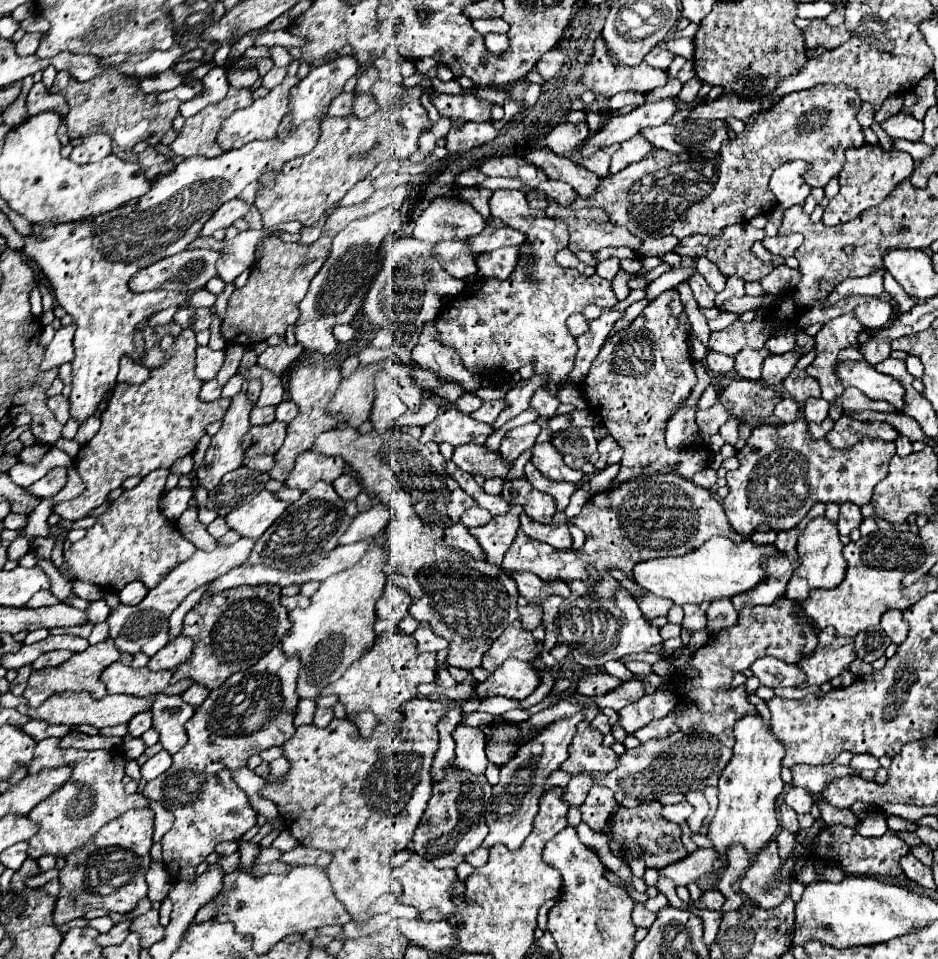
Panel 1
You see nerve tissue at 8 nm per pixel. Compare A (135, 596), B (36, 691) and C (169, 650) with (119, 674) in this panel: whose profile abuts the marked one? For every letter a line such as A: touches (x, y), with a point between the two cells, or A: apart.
A: apart
B: touches (107, 667)
C: touches (158, 670)

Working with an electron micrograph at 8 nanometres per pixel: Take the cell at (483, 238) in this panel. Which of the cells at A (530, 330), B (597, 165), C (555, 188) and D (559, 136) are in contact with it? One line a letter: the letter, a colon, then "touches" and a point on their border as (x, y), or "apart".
A: touches (519, 231)
B: apart
C: apart
D: apart

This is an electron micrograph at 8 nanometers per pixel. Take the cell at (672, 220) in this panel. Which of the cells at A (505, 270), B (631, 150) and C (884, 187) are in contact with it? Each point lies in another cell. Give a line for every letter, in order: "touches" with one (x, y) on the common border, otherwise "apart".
A: apart
B: touches (631, 163)
C: touches (844, 155)

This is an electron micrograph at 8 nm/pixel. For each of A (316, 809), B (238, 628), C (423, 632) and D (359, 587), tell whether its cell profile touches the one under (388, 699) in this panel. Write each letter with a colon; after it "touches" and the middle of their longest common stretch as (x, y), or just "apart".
A: touches (398, 713)
B: apart
C: touches (418, 649)
D: touches (349, 666)

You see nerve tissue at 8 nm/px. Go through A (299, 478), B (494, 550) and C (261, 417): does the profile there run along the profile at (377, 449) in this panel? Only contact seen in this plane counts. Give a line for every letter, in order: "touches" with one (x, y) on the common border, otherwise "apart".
A: touches (329, 455)
B: touches (491, 564)
C: apart

